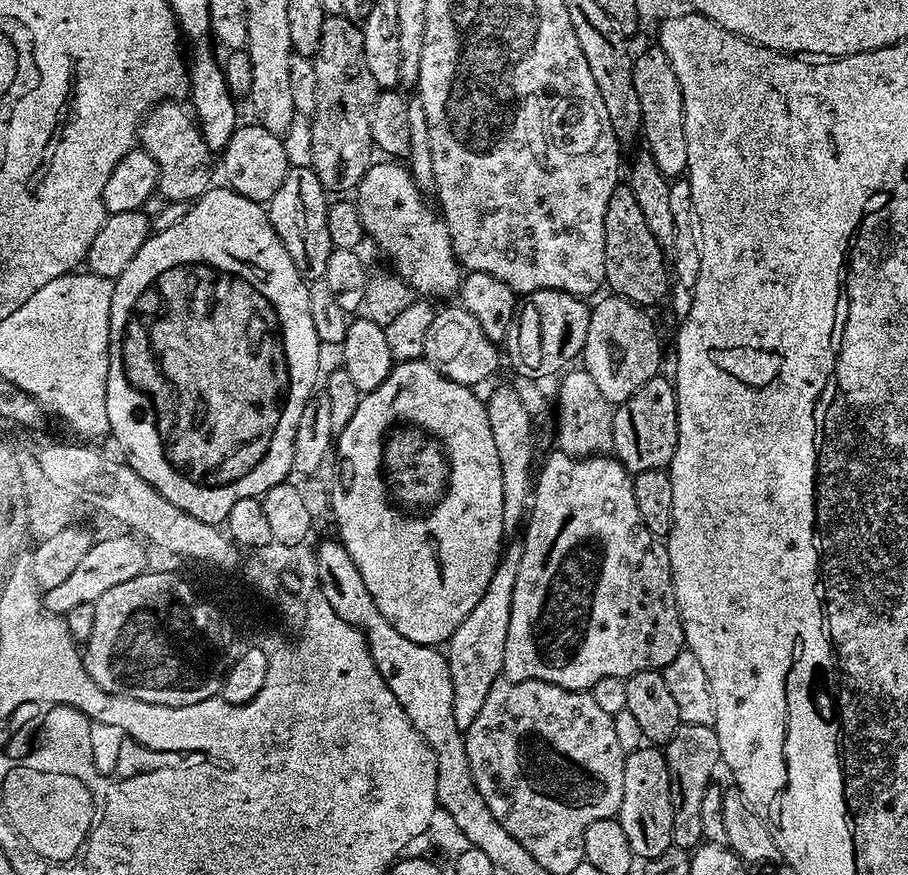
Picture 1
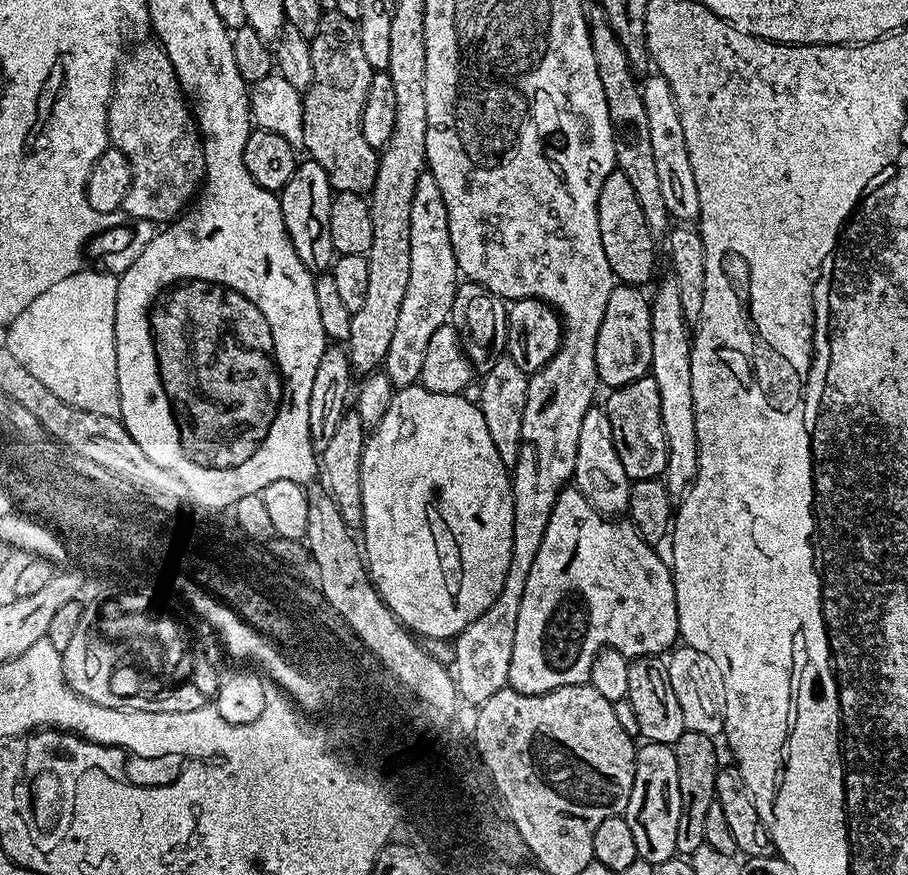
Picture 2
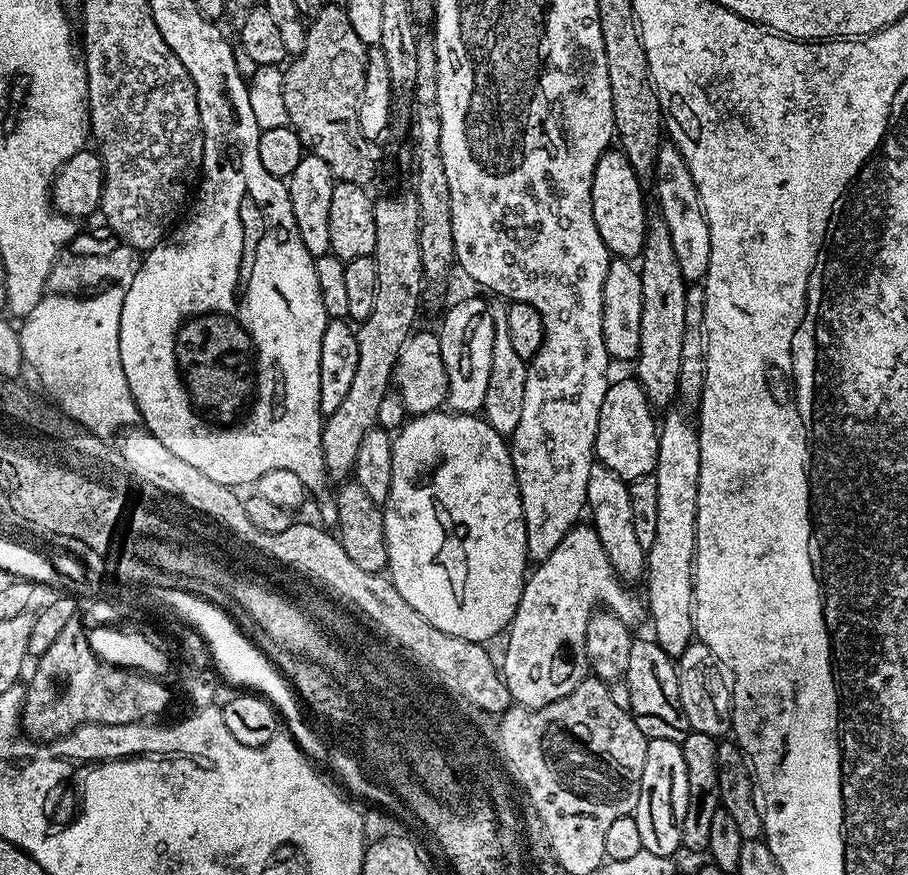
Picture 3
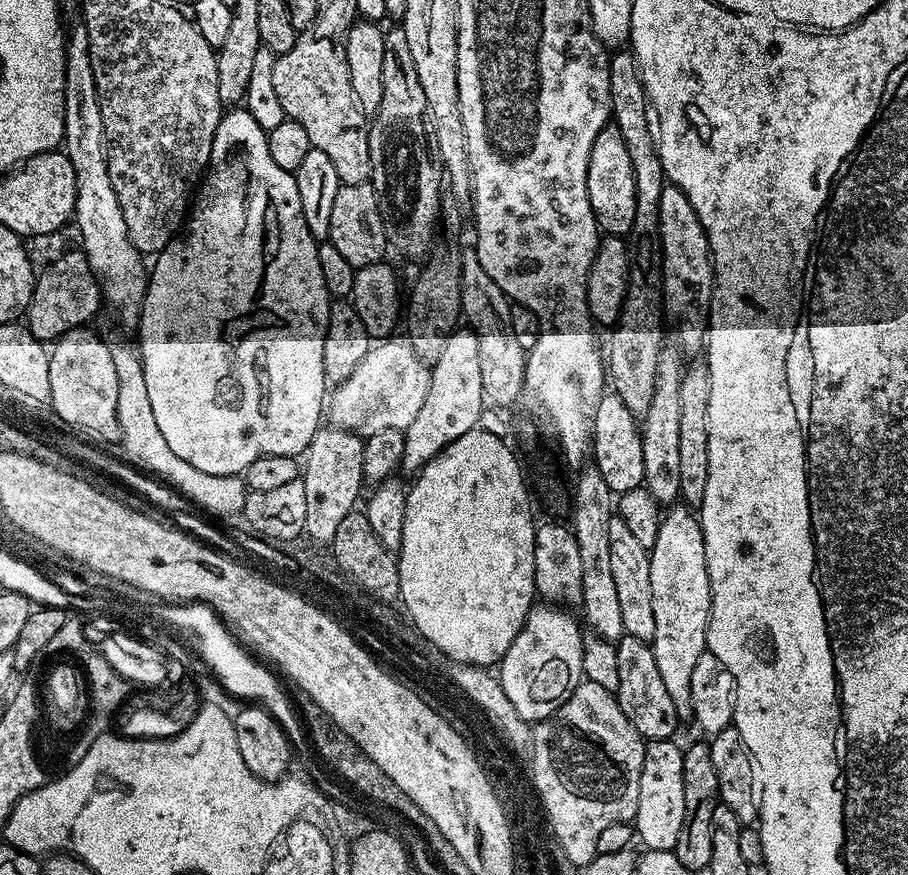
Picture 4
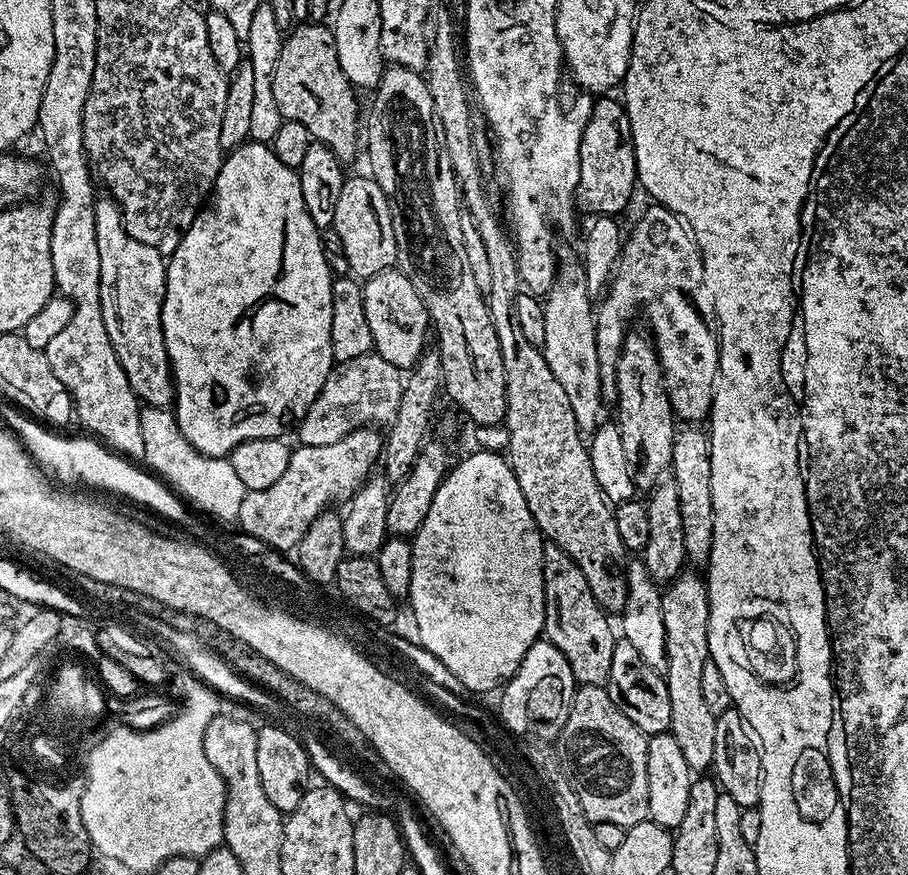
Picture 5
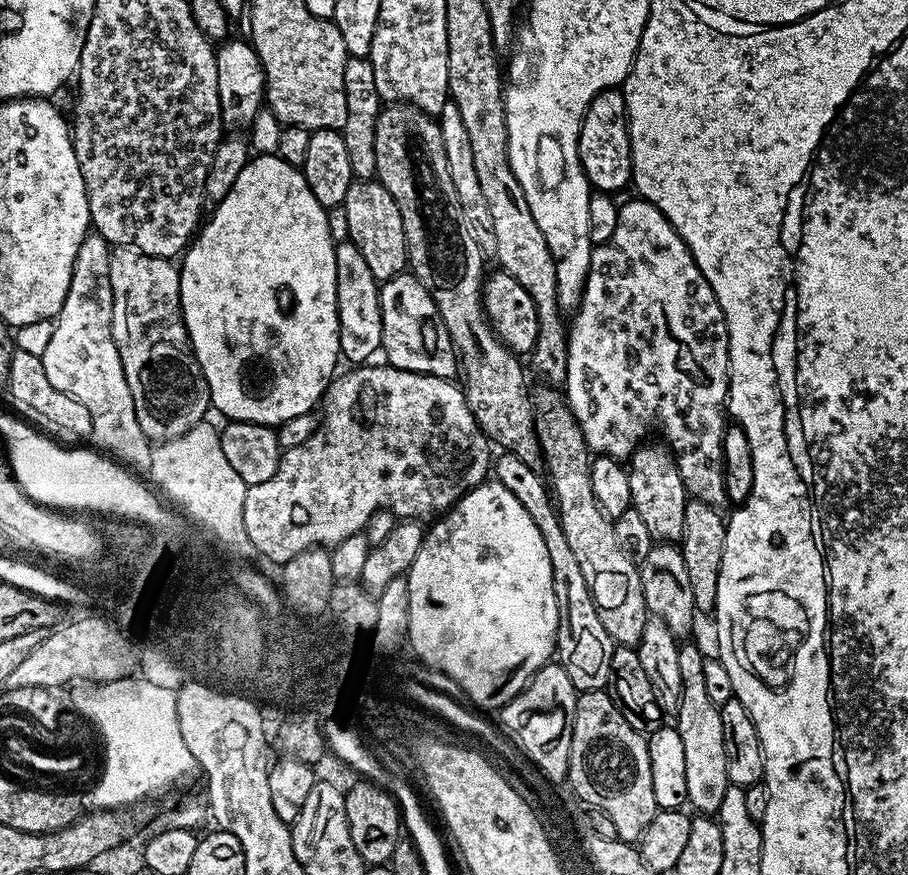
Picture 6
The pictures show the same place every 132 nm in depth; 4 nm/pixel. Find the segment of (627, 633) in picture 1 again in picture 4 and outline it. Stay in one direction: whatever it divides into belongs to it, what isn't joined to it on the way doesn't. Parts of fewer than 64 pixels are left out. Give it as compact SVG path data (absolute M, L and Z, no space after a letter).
M537 603L528 612L522 630L518 630L518 638L510 642L510 650L506 650L499 662L502 689L526 721L539 722L553 716L570 698L583 677L585 637L580 636L578 620L576 625L575 618L568 612L571 611L554 604Z

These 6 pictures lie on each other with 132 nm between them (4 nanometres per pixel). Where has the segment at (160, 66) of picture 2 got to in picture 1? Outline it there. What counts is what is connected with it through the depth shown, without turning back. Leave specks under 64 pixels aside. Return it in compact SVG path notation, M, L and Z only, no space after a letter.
M161 102L145 115L138 129L138 144L158 162L159 195L174 203L195 202L213 187L212 160L214 154L206 146L204 136L194 123L187 107L180 102Z

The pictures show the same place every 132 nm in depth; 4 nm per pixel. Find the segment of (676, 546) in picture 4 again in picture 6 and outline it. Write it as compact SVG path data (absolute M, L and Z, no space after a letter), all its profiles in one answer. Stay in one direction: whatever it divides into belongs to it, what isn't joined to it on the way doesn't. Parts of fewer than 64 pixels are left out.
M680 644L678 654L678 667L682 673L682 694L680 695L680 705L676 707L674 713L674 727L678 734L682 734L682 747L686 753L686 794L688 804L696 807L700 814L714 814L722 806L722 798L728 789L728 775L726 774L726 746L724 745L724 735L722 734L722 718L717 704L710 702L710 694L706 694L706 681L702 671L702 666L706 659L705 653L700 653L700 648L696 644Z

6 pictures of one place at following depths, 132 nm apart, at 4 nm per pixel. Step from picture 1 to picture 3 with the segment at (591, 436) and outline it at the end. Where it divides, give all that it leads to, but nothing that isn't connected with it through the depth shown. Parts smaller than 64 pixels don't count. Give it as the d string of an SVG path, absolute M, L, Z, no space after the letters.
M593 463L590 470L590 482L586 482L587 511L592 512L590 523L602 542L602 550L606 550L606 558L610 558L610 566L620 575L621 580L632 582L645 575L646 549L638 542L634 534L634 522L630 507L629 481L623 480L614 470L605 468L603 464Z

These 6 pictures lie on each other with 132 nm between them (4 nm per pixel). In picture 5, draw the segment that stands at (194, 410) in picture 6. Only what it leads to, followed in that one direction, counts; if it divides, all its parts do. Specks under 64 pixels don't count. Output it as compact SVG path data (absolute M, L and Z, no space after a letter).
M100 198L96 201L94 209L94 232L98 238L98 258L100 259L100 309L102 310L102 322L106 322L106 334L110 334L110 342L114 346L114 354L118 354L118 362L134 390L136 399L150 408L168 408L173 403L176 395L176 386L172 382L172 363L166 354L166 342L162 334L162 302L166 294L166 274L168 265L165 253L158 251L154 246L146 246L138 242L138 238L130 238L130 234L124 228L124 219L120 217L120 205L111 198Z

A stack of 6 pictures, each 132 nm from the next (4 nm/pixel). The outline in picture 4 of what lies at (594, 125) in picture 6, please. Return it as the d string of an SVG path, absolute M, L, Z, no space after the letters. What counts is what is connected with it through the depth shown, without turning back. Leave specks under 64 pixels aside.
M609 122L602 130L598 130L598 138L594 138L594 146L590 146L586 186L590 194L590 206L596 215L597 229L609 236L627 237L630 226L634 226L634 166L630 166L630 154L626 151L626 142L622 142L622 134L614 123Z

